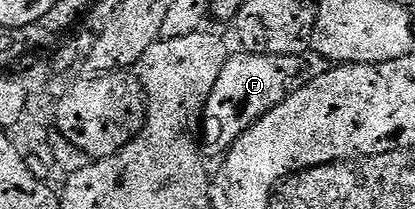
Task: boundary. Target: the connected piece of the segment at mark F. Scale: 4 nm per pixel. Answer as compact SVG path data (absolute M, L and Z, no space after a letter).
M314 49L296 55L262 55L244 50L238 54L228 54L225 69L221 69L217 85L213 85L213 93L209 93L209 101L203 110L197 138L201 154L207 161L222 160L245 129L265 117L269 109L277 109L277 105L297 93L297 89L309 85L309 81L317 81L321 73L329 70L329 60L318 55Z

